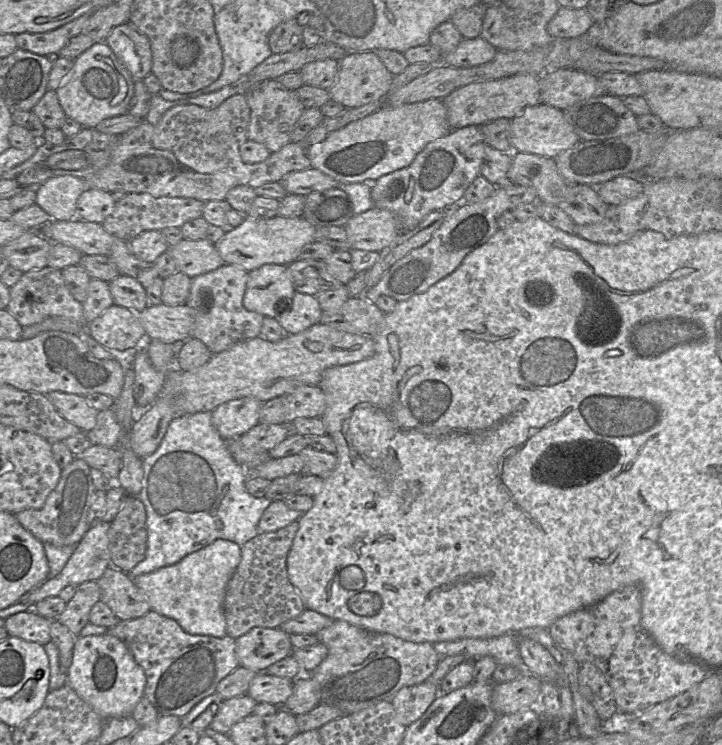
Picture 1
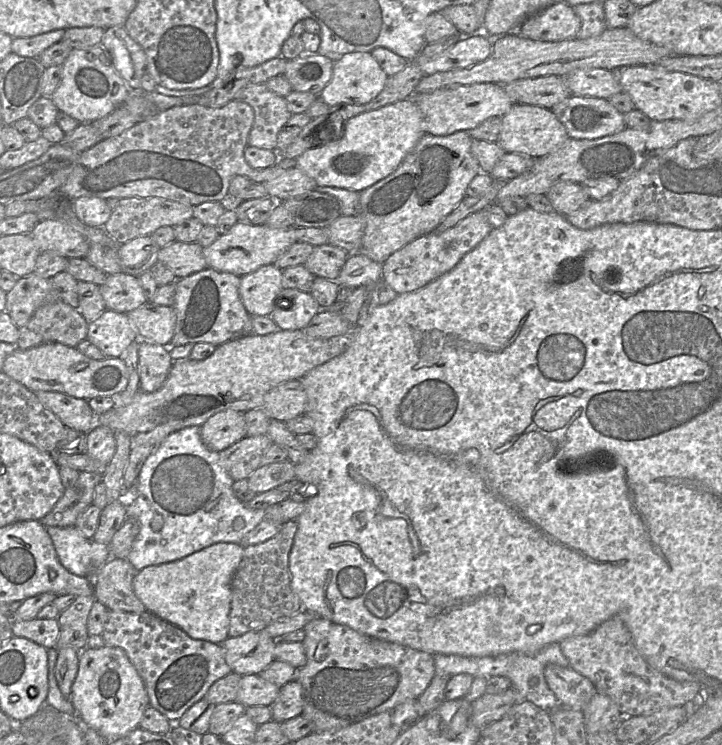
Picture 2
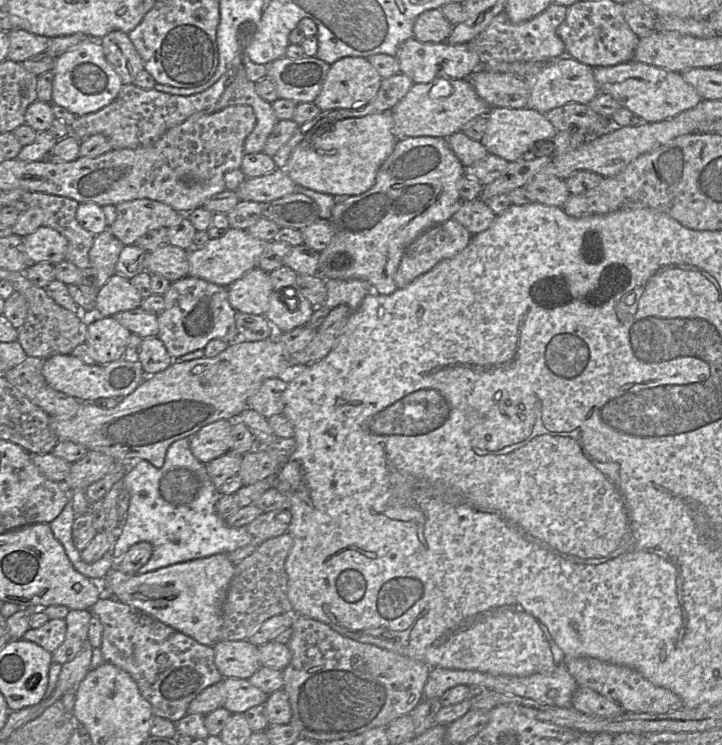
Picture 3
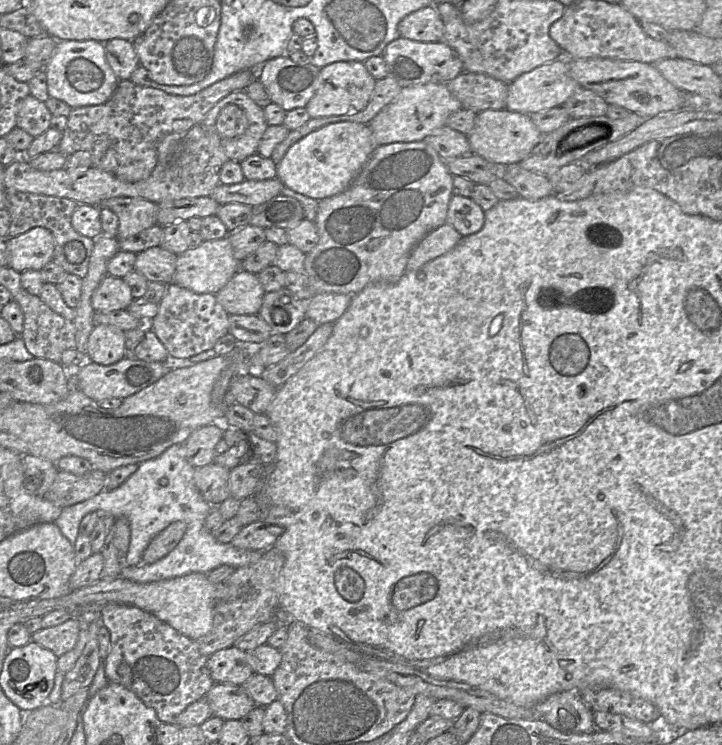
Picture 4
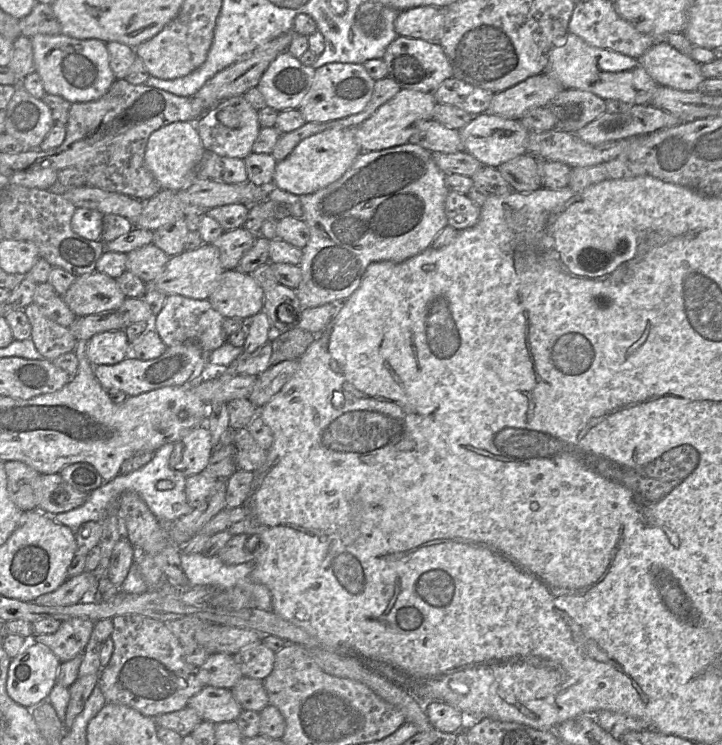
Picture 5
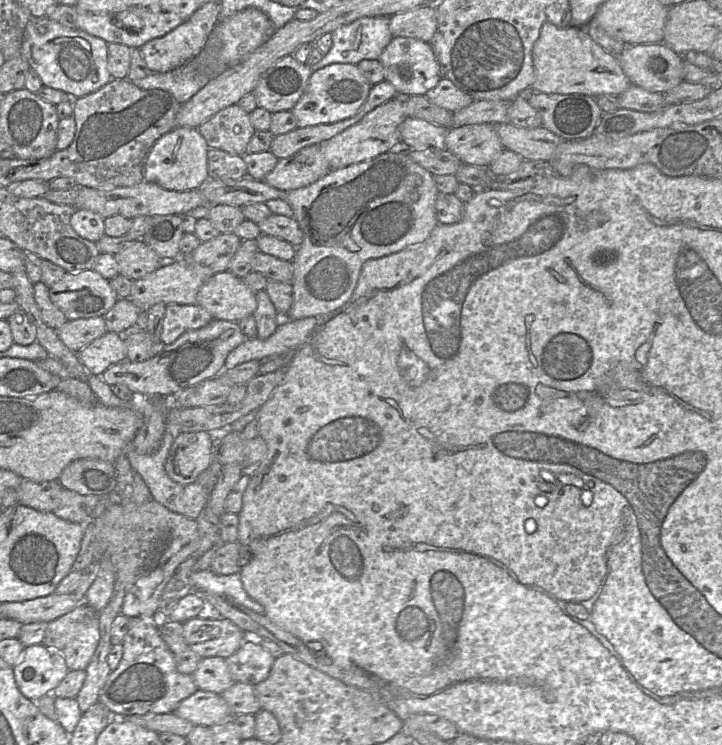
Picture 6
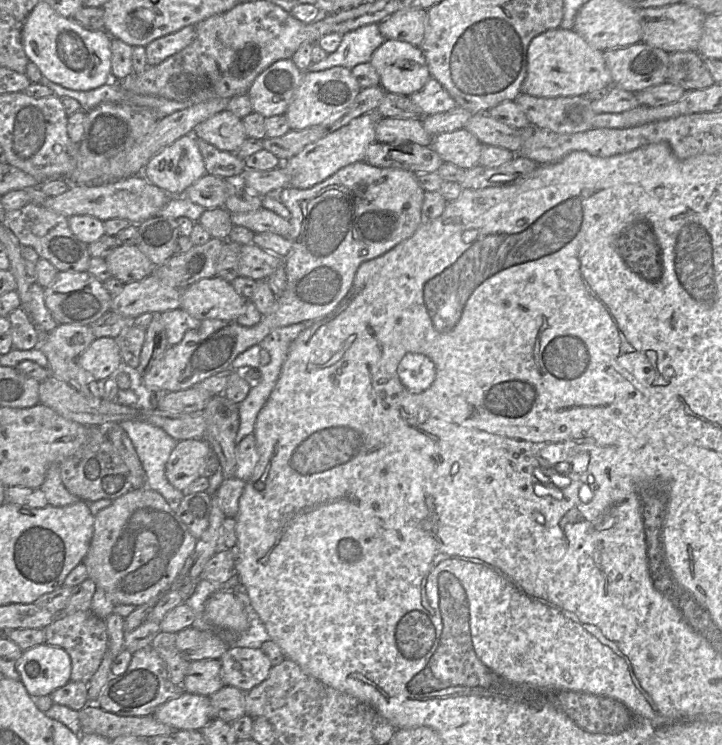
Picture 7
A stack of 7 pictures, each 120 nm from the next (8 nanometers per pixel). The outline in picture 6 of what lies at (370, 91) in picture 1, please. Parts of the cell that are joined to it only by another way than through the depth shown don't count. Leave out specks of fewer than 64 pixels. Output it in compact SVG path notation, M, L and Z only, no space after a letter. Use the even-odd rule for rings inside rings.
M333 63L312 72L305 92L291 109L297 127L335 123L355 115L366 101L372 85L356 64Z

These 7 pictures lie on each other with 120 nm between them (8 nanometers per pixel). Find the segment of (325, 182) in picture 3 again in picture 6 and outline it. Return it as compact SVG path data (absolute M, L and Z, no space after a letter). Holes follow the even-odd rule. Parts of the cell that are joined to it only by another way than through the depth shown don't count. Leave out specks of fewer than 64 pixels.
M318 143L302 148L290 157L279 159L263 181L279 190L291 191L312 184L329 171L328 162Z

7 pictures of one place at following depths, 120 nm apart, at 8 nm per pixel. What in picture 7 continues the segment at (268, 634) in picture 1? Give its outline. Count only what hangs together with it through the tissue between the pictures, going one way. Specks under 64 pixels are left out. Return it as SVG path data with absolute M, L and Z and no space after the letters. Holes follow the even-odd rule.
M220 659L189 663L182 688L184 692L211 696L224 686Z

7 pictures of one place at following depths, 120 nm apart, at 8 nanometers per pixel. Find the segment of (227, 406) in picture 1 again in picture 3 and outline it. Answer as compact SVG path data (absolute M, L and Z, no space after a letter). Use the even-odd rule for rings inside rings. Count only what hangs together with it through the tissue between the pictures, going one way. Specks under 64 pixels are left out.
M218 420L202 427L190 437L190 450L205 465L231 450L234 421Z

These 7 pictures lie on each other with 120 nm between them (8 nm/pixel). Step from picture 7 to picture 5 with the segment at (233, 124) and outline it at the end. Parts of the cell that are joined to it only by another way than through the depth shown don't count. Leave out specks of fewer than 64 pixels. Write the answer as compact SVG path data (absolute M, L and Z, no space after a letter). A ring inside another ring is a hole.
M244 96L226 99L206 110L195 126L206 151L242 160L253 153L253 144L261 130L258 111ZM227 107L234 107L239 112L240 125L235 129L226 127L218 120L218 113Z

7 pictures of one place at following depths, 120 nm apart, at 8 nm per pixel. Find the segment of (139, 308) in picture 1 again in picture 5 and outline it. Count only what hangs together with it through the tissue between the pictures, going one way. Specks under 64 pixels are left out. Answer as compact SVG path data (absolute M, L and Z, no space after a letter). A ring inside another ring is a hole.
M95 270L76 277L62 298L80 318L104 311L118 311L126 296L116 279Z

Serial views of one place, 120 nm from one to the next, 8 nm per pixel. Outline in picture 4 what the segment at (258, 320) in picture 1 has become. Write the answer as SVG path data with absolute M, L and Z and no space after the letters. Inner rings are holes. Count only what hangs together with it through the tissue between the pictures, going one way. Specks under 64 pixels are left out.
M177 284L168 285L159 312L148 324L165 346L172 362L186 360L211 350L218 339L229 333L229 314L214 294L198 294Z

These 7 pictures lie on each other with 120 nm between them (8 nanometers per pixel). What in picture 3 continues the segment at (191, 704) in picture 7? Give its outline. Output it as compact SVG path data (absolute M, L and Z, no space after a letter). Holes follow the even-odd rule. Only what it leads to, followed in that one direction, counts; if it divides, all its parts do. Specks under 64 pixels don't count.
M224 678L218 684L221 684L223 707L232 714L245 713L254 706L263 705L268 698L266 693L253 686L248 679Z

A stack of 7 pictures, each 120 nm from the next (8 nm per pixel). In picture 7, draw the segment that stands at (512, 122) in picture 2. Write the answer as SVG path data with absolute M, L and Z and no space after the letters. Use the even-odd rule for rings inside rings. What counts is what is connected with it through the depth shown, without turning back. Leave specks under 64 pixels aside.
M464 127L433 138L430 147L443 162L470 169L479 164L482 143Z

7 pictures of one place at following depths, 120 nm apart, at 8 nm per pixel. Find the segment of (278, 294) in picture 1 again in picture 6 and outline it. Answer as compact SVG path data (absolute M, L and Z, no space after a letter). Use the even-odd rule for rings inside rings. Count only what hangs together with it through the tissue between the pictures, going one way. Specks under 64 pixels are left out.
M229 271L217 273L201 286L196 303L216 320L239 322L257 308L256 293Z

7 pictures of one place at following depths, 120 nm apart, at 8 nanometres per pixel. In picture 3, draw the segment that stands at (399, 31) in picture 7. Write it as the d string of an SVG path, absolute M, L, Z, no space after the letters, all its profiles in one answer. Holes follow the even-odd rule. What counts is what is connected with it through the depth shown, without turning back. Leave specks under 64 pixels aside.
M431 9L420 14L414 22L413 37L423 43L446 42L453 26L440 9Z

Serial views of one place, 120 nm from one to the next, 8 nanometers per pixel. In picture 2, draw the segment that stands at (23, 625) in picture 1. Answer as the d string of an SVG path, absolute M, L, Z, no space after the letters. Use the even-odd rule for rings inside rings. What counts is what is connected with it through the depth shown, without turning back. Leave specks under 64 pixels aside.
M56 619L14 620L11 623L14 637L22 637L47 649L55 648L59 637L59 624Z

